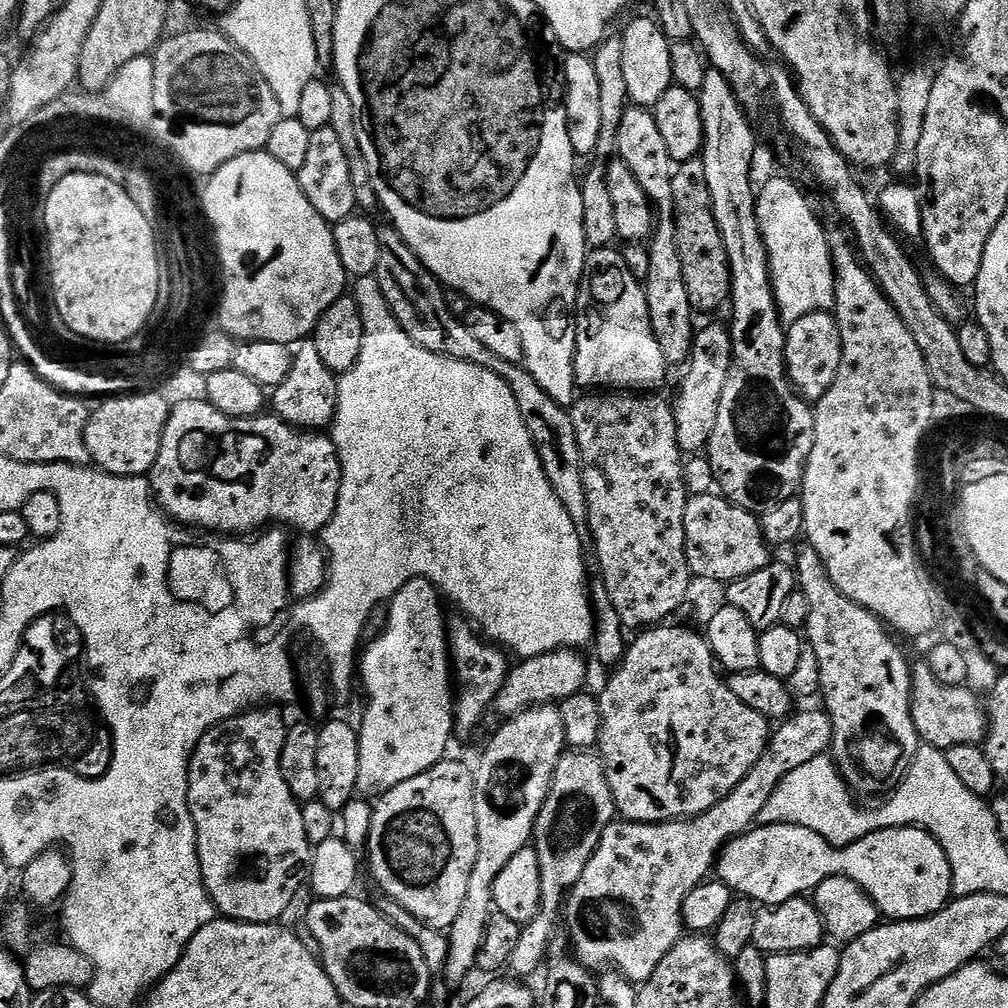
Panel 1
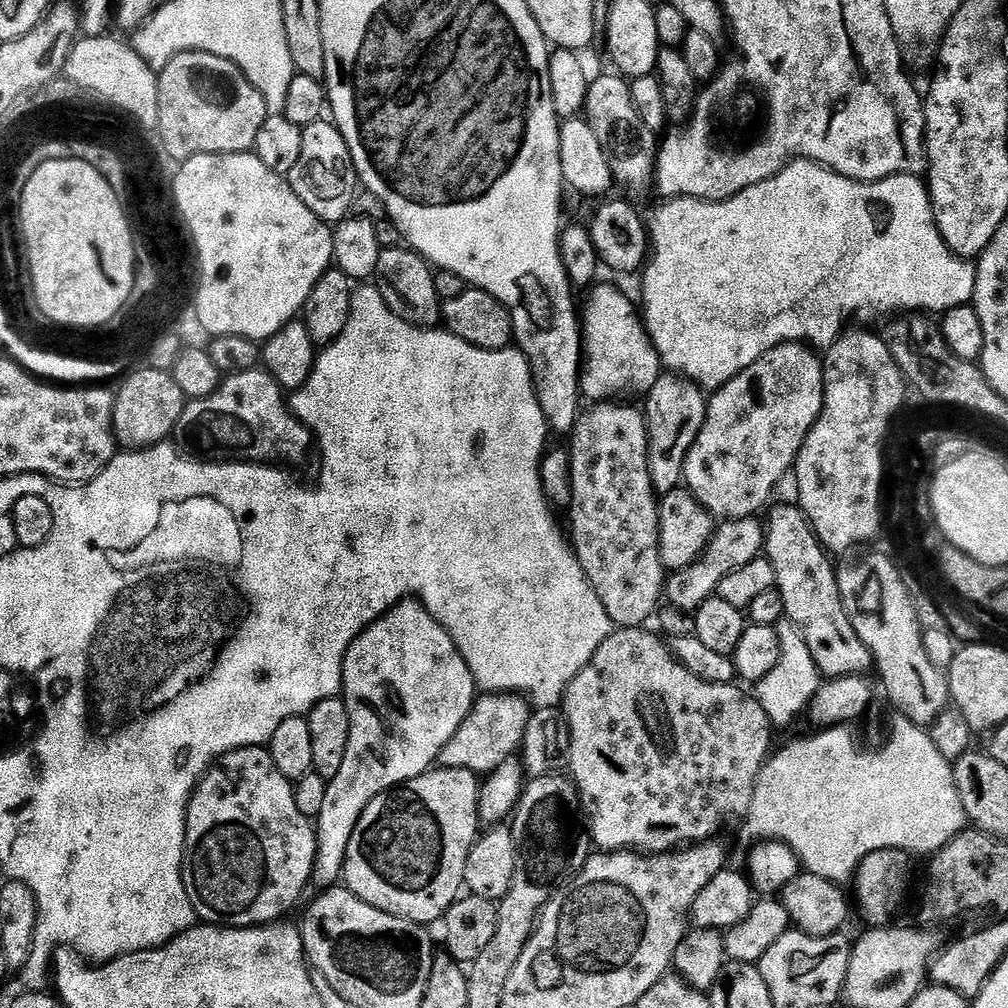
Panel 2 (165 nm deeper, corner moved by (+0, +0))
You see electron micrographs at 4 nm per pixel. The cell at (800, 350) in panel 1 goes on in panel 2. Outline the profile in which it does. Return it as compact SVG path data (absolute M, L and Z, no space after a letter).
M803 342L780 344L774 350L762 354L762 358L758 358L758 362L754 362L754 366L742 370L730 382L726 382L724 387L711 393L707 397L707 402L708 409L706 410L704 425L694 442L694 446L688 451L688 458L684 463L683 483L686 485L687 491L692 493L692 497L703 505L708 512L712 513L713 517L719 518L721 521L741 520L747 516L755 517L757 514L760 514L756 512L762 511L761 513L763 513L765 511L764 503L771 498L772 491L780 484L780 479L787 472L789 475L793 471L798 454L802 450L802 446L806 442L806 438L810 434L814 422L818 422L820 411L824 405L824 361L818 355L817 349Z

